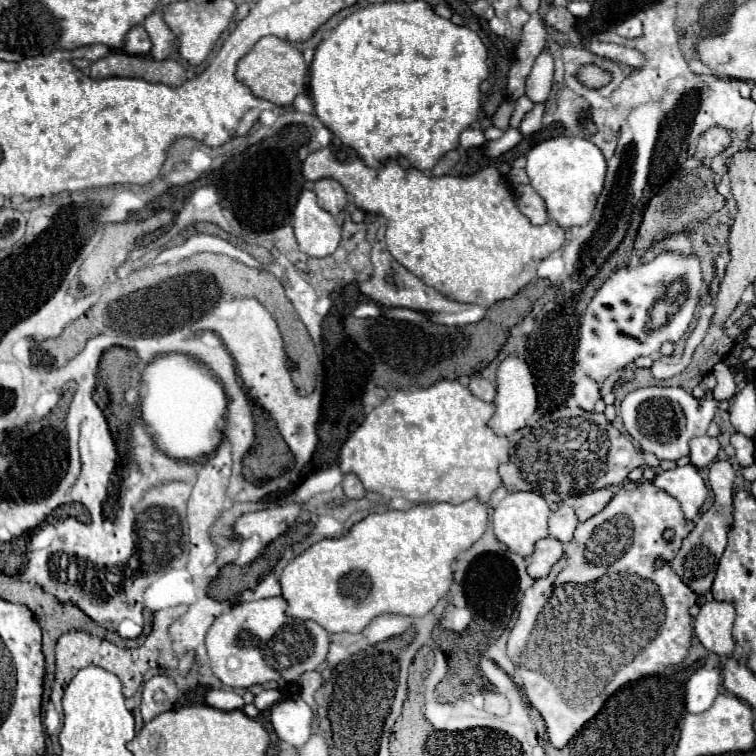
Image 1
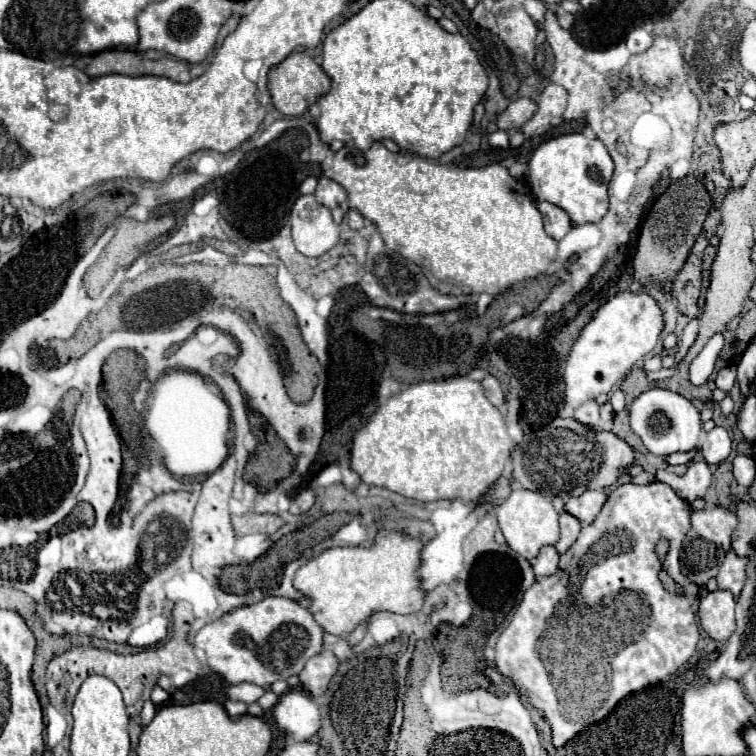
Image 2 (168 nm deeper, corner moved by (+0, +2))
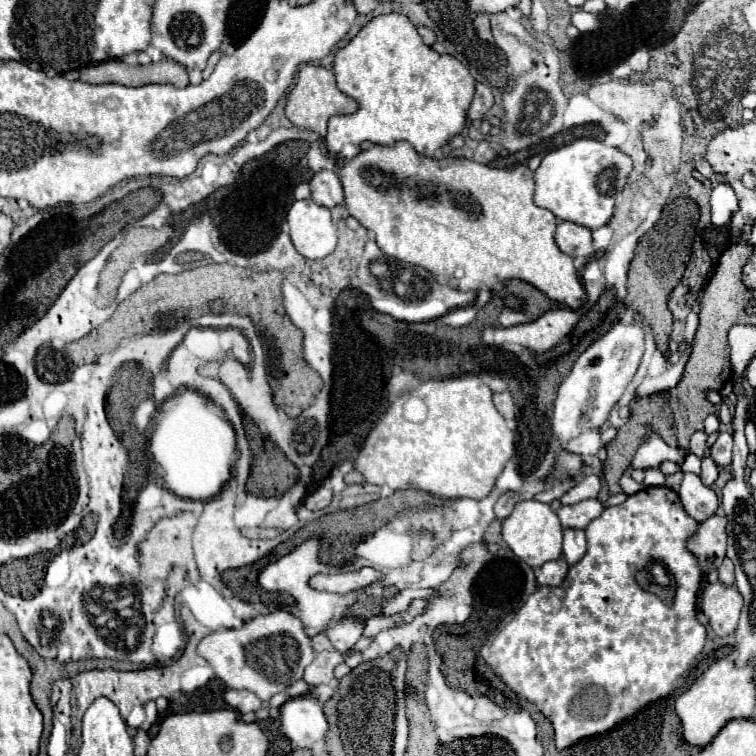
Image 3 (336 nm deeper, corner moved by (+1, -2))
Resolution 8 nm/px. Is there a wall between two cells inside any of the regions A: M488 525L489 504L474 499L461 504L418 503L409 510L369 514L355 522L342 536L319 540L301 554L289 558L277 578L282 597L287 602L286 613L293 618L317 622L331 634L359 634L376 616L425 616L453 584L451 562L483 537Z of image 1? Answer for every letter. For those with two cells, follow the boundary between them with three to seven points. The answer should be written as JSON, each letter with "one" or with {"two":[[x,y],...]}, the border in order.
{"A":"one"}

